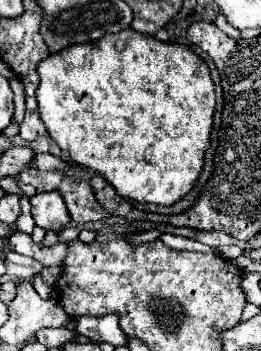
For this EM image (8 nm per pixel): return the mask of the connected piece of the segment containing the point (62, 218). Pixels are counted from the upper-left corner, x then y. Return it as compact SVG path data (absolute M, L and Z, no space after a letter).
M57 191L37 193L31 197L31 215L39 227L53 231L61 231L71 221L65 201Z

